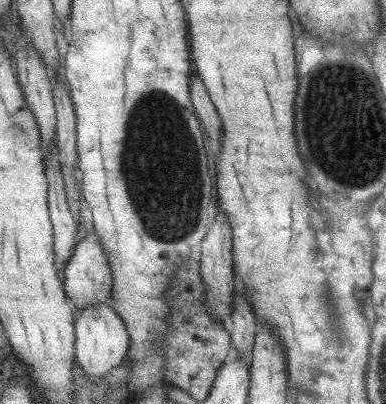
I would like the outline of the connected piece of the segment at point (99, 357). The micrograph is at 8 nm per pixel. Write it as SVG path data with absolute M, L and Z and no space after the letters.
M110 301L89 305L86 310L81 311L77 319L77 363L90 377L107 378L115 367L125 362L130 344L129 329L122 317L118 316L118 311L113 309Z

